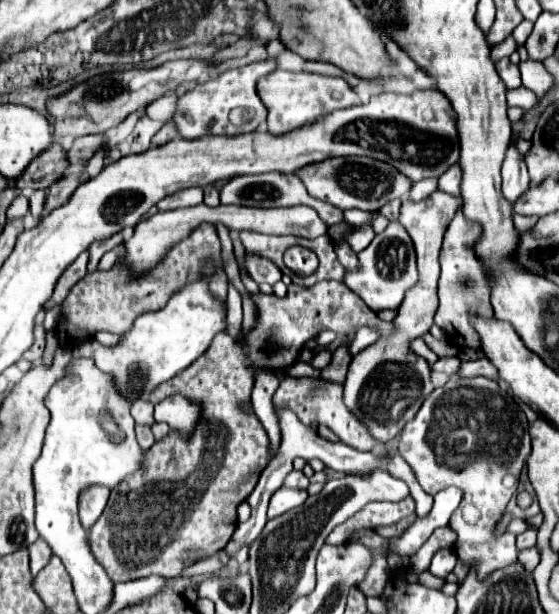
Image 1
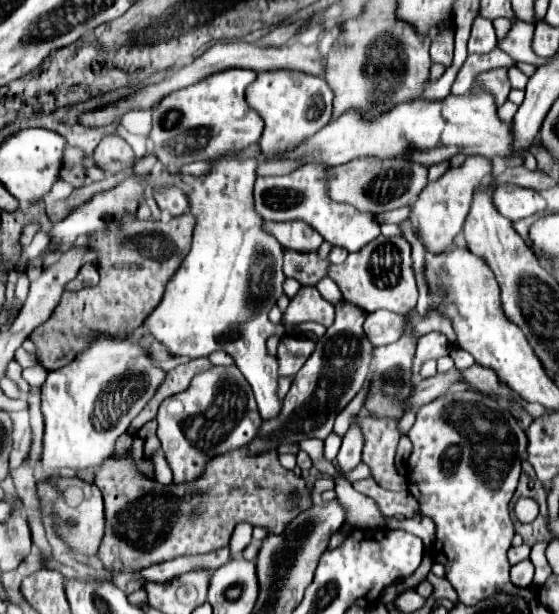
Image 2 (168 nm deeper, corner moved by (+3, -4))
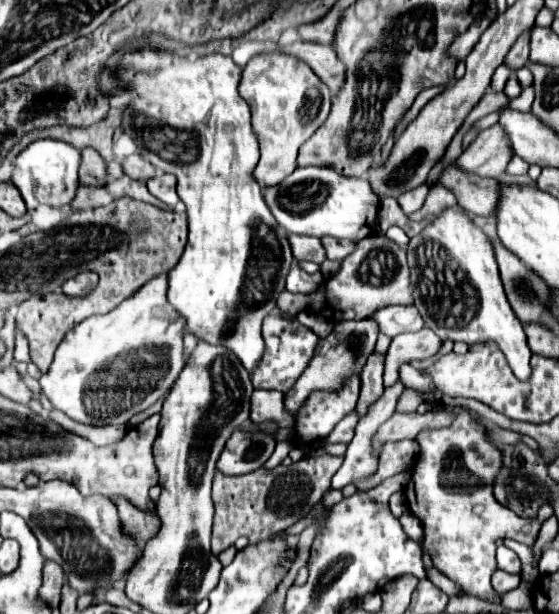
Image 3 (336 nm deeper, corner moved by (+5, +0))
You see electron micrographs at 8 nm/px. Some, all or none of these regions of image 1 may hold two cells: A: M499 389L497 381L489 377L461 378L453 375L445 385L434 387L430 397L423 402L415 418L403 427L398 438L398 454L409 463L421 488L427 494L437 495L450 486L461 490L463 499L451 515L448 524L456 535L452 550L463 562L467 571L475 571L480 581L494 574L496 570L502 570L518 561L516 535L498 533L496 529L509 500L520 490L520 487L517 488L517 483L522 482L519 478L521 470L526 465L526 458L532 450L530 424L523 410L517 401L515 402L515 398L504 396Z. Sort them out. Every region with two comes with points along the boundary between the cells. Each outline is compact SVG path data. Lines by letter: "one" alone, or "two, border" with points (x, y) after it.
A: one

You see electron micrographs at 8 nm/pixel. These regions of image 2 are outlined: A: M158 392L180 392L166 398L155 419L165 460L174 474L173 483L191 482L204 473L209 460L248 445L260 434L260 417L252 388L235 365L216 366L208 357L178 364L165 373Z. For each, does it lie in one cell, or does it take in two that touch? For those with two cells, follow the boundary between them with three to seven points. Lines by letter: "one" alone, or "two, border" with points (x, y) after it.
A: two, border (213, 365), (198, 373), (180, 393)

